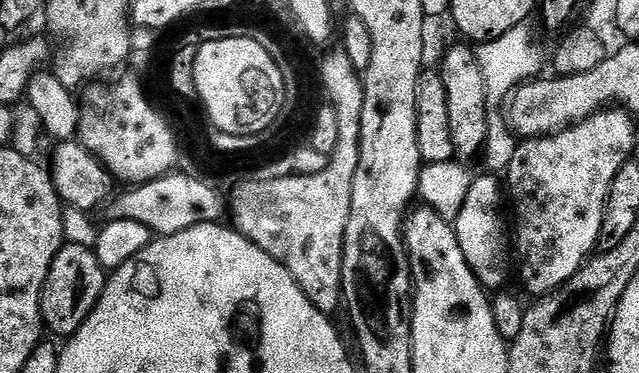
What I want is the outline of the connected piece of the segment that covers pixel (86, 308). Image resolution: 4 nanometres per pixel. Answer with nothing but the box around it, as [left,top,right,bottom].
[41,243,106,338]

